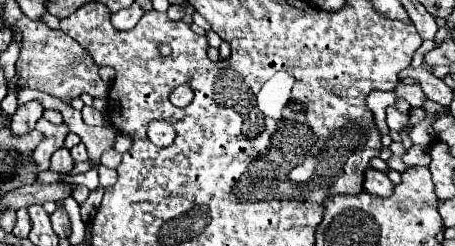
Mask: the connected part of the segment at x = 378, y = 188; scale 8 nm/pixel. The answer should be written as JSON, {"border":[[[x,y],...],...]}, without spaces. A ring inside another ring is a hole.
{"border":[[[370,169],[370,171],[366,171],[364,189],[372,195],[378,195],[378,197],[390,197],[392,191],[394,191],[394,183],[384,173]]]}

